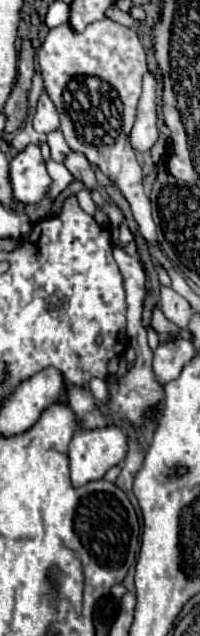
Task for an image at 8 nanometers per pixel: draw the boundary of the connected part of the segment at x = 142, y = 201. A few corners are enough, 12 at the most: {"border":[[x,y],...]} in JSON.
{"border":[[100,19],[38,49],[70,149],[120,187],[156,245],[130,145],[146,51]]}

